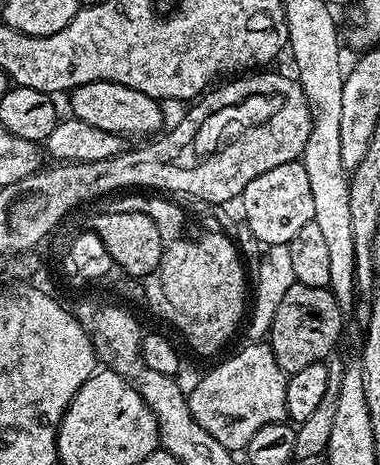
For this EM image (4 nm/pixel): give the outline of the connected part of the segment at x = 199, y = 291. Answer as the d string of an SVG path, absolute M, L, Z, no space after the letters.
M125 191L120 195L100 198L99 209L102 213L111 211L139 211L147 215L159 227L159 235L163 243L163 251L155 271L151 271L143 279L145 297L153 304L153 309L161 313L161 317L169 325L174 325L185 336L185 341L197 353L217 353L229 341L229 336L237 329L247 313L247 297L245 301L245 269L241 266L241 257L237 249L221 233L204 233L201 229L188 229L185 224L189 217L183 213L176 200L166 199L161 195L146 195L141 191Z

